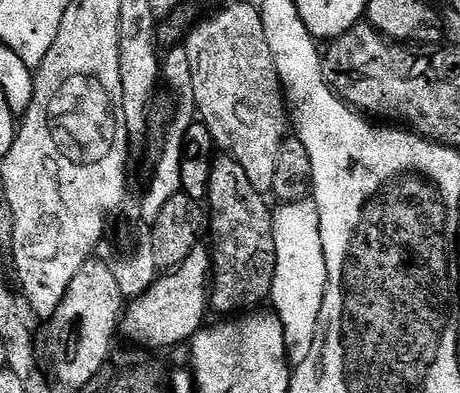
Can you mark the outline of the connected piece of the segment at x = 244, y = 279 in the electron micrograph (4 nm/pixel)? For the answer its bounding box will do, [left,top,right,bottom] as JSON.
[207,153,277,317]

